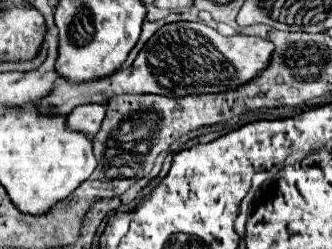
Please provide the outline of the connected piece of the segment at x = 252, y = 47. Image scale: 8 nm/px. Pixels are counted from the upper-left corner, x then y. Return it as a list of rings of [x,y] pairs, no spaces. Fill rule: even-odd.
[[[171,22],[161,26],[141,48],[135,62],[127,70],[117,70],[111,76],[75,84],[71,80],[57,80],[49,96],[37,102],[41,110],[55,108],[59,114],[69,114],[75,106],[87,102],[107,102],[115,94],[163,94],[187,96],[225,92],[255,78],[271,60],[273,44],[255,36],[223,36],[203,22]]]

